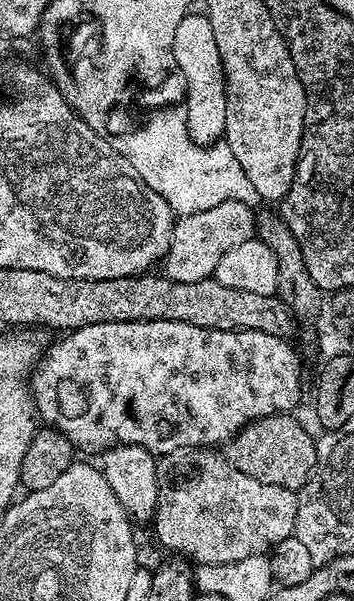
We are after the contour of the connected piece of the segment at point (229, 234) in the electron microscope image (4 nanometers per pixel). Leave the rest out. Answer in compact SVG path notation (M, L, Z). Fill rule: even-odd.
M223 201L215 209L203 209L203 213L182 215L174 222L169 251L163 260L163 273L175 281L203 281L213 276L215 265L223 258L227 249L243 245L243 241L254 238L255 211L243 201Z

